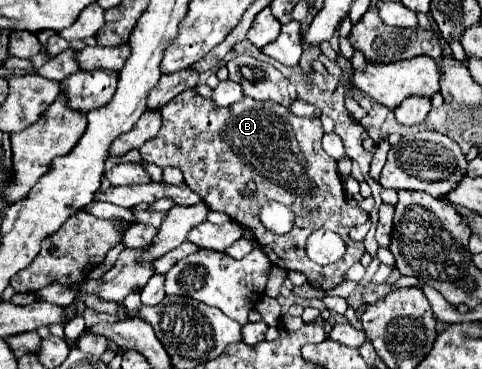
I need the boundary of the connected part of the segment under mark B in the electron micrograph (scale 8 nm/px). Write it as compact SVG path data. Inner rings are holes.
M190 88L162 108L162 128L156 138L140 146L140 152L146 162L160 168L180 168L184 182L208 204L208 208L226 212L232 220L246 224L252 230L274 266L286 272L302 272L314 290L326 292L342 284L346 270L360 262L366 252L364 242L352 240L348 232L356 224L364 224L368 214L348 202L336 160L322 150L322 136L324 130L320 120L306 116L298 118L282 104L244 98L240 104L222 108ZM250 180L256 184L256 190L244 196L242 192ZM268 200L278 200L296 214L294 228L288 234L276 236L260 222L260 208ZM320 228L336 232L348 244L342 260L320 266L308 258L304 244L308 236ZM292 246L298 248L292 250Z

